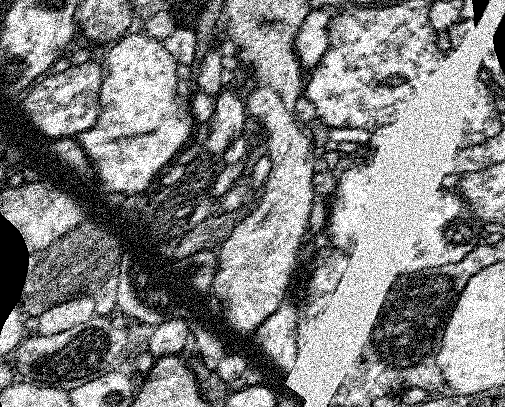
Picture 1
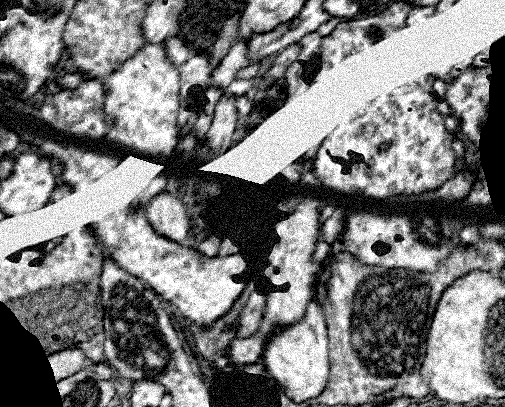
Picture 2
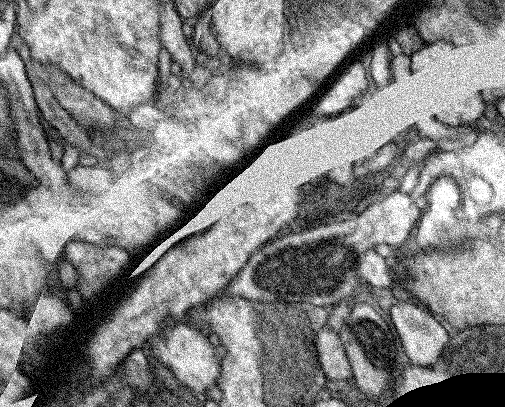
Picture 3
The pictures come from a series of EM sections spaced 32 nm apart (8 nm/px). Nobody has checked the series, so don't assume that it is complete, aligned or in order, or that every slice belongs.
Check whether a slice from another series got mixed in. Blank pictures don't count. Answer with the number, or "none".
none

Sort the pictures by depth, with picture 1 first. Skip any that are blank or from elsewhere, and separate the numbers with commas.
1, 2, 3

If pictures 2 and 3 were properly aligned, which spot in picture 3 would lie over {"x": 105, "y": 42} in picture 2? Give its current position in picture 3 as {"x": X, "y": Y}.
{"x": 8, "y": 257}

